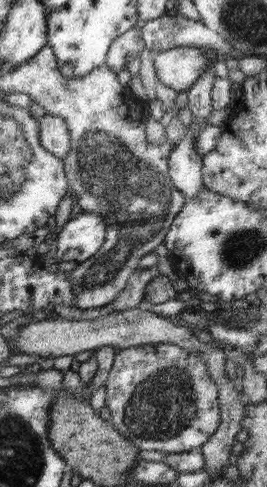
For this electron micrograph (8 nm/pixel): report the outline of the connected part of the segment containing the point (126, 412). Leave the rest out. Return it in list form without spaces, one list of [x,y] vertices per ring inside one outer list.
[[[171,343],[120,349],[114,357],[105,384],[105,406],[111,412],[108,421],[140,450],[176,454],[201,447],[217,432],[220,424],[218,386],[209,372],[208,364],[204,362],[202,356]]]

